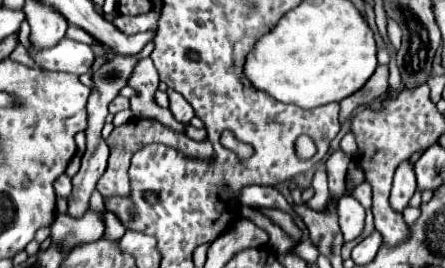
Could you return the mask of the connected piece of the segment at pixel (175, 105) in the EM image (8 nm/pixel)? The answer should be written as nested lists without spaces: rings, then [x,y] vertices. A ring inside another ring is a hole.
[[[169,88],[167,94],[169,94],[169,110],[173,112],[175,120],[177,120],[177,122],[191,122],[191,118],[195,116],[195,112],[193,112],[193,108],[183,100],[183,96],[181,96],[179,92],[175,92],[173,88]]]

